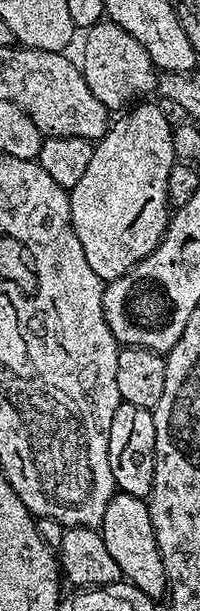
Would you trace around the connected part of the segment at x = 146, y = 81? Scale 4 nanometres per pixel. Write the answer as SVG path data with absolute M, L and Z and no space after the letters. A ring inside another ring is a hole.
M101 20L87 29L85 36L82 60L80 59L82 76L88 82L92 94L108 110L124 105L127 107L137 101L140 98L138 96L155 89L156 69L148 58L147 51L126 30L109 20Z

